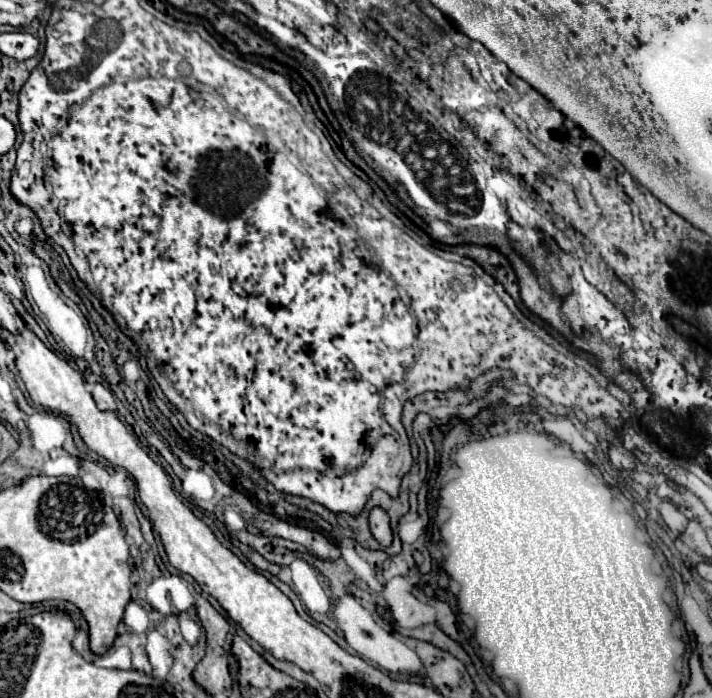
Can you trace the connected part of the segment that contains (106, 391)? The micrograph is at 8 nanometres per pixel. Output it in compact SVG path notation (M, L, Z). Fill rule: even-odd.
M95 383L91 395L93 395L93 399L95 399L95 403L101 411L115 411L117 409L115 397L113 397L111 389L105 383Z

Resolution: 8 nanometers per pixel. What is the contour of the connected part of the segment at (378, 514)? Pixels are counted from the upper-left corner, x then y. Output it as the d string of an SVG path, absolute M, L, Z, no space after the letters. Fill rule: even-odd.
M373 507L369 513L369 527L373 537L379 541L381 547L389 547L391 545L391 527L389 527L389 515L387 511L383 511L381 507Z

